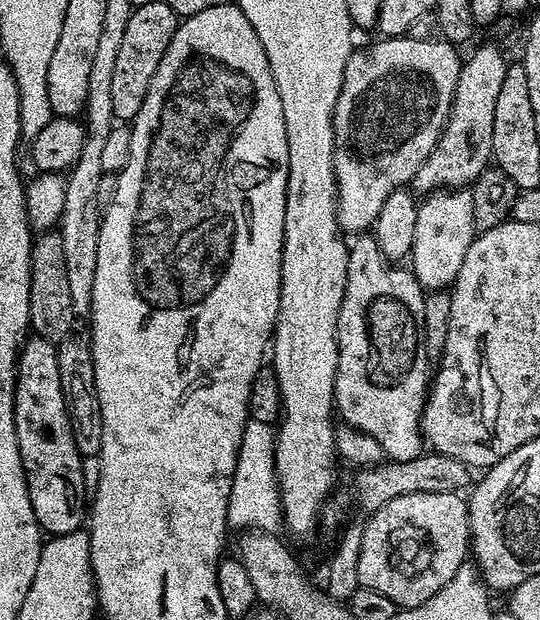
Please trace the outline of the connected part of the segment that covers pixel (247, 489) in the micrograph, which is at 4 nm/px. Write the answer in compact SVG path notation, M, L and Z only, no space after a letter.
M253 418L246 422L236 459L235 475L232 477L231 497L228 500L230 528L237 531L257 529L265 532L278 532L282 528L284 517L277 472L274 467L275 445L276 432L272 425Z

